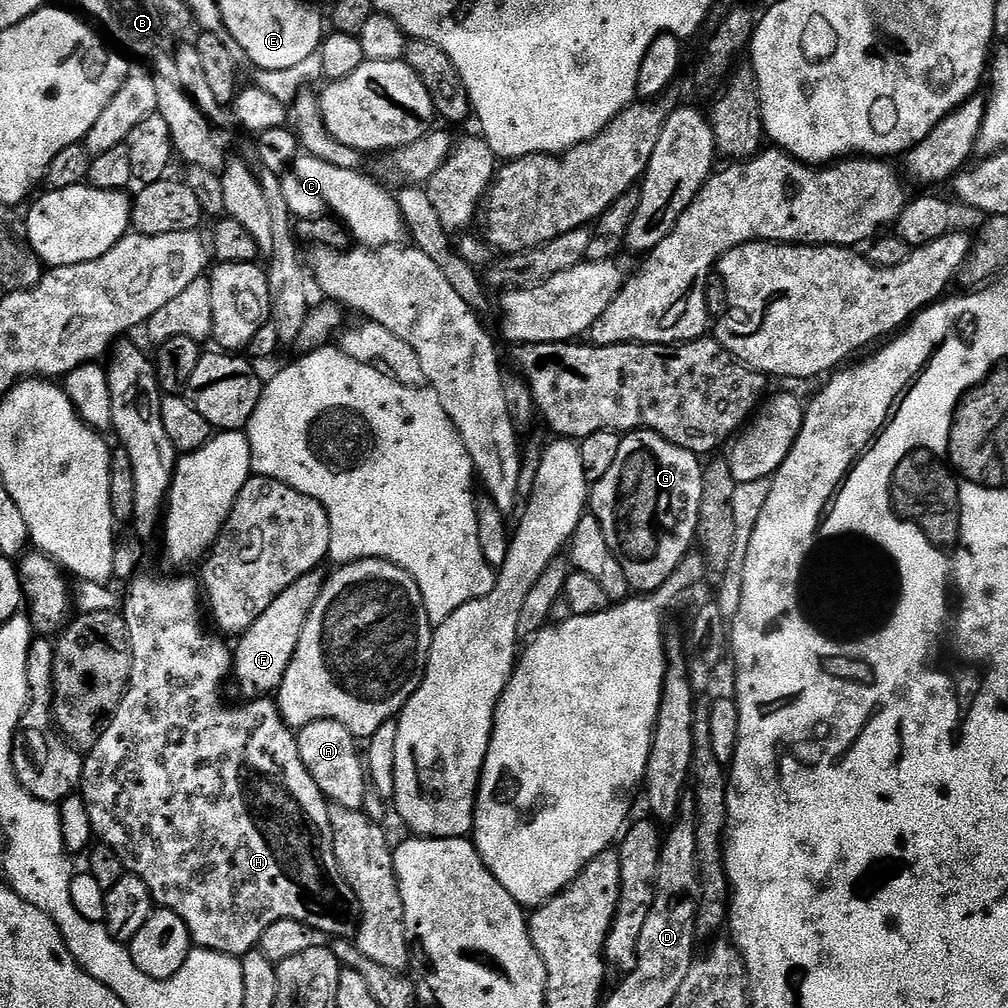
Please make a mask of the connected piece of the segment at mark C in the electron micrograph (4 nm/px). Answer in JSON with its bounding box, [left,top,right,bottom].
[282,154,406,250]

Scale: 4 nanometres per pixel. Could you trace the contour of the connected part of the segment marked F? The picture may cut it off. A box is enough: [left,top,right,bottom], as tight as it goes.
[234,570,325,698]

